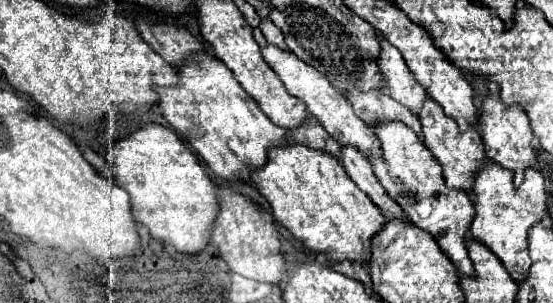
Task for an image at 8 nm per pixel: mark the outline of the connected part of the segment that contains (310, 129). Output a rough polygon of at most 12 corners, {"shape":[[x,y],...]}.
{"shape":[[313,117],[289,131],[293,143],[341,159],[341,145]]}

